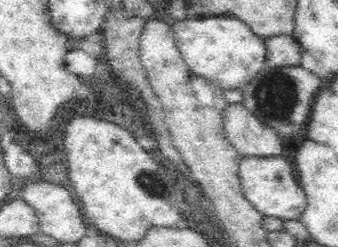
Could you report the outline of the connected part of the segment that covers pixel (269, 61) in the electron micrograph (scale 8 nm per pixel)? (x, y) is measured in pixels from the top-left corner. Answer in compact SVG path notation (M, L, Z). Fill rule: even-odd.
M293 35L265 37L265 67L297 67L301 65L299 43Z

